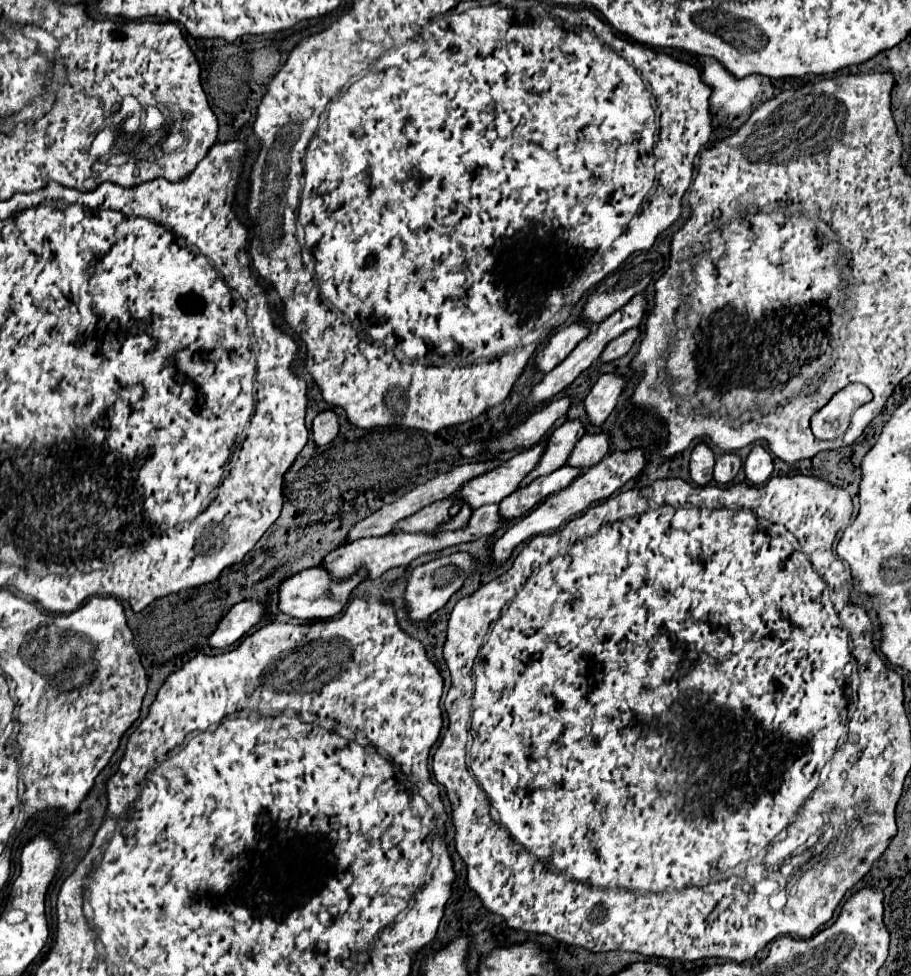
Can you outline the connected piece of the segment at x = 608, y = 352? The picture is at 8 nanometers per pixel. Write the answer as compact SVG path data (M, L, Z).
M628 329L628 331L624 331L622 335L618 335L616 339L612 339L606 347L604 347L604 351L600 353L600 363L610 363L610 361L614 361L614 359L620 359L622 355L626 355L628 351L630 351L630 347L632 347L632 343L638 339L638 335L640 335L640 331L638 329Z

